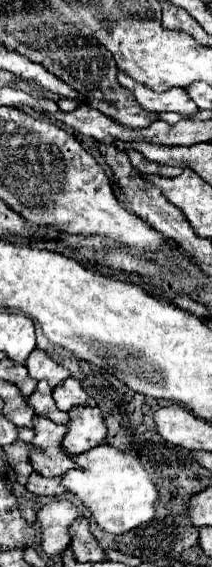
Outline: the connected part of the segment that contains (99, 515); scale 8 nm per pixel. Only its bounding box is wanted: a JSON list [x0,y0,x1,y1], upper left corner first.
[62,445,158,535]

